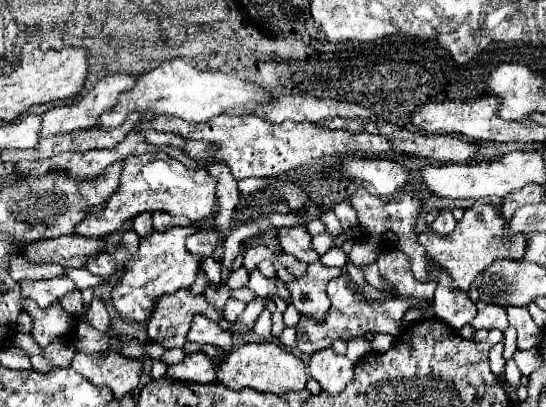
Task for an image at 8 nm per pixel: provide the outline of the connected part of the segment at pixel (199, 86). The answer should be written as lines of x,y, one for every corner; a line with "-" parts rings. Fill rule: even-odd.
171,59
161,63
159,67
155,67
149,73
143,73
141,77
137,77
135,85
121,93
119,103
111,109
105,111
99,121
97,121
97,129
115,129
117,125
121,125
125,121
125,117
129,113
159,113
159,115
173,115
191,123
201,123
201,121
209,121
215,115
221,113
237,113
237,109
251,109
253,101
257,103
265,103
267,97
265,93
255,87
253,83
241,81
233,75
227,73
215,73
215,71
197,71
195,67
187,65
181,59

